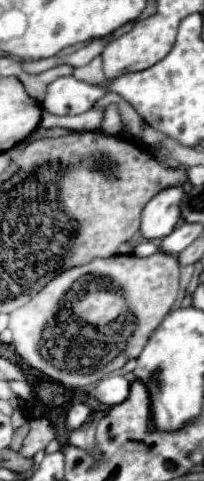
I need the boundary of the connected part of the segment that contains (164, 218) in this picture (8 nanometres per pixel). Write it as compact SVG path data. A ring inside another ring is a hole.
M167 188L159 192L145 208L141 214L141 226L139 234L145 240L155 240L155 238L165 238L167 234L173 232L173 228L179 222L179 202L181 202L183 190L181 188Z

